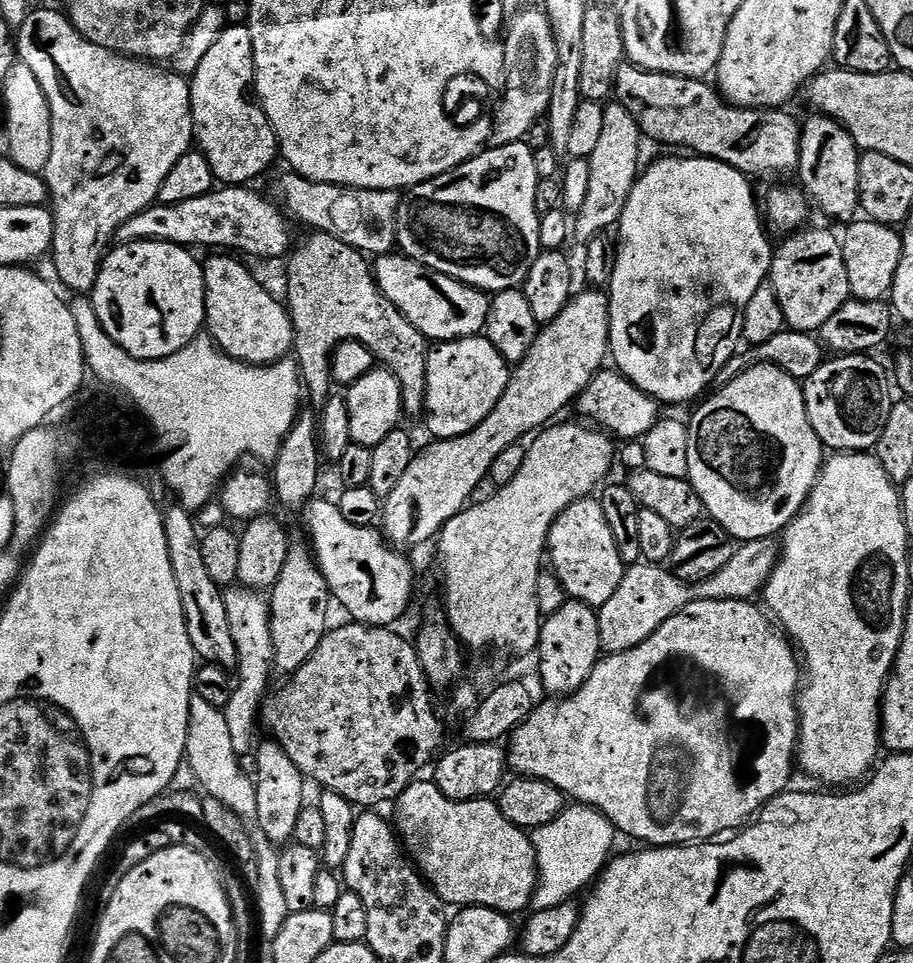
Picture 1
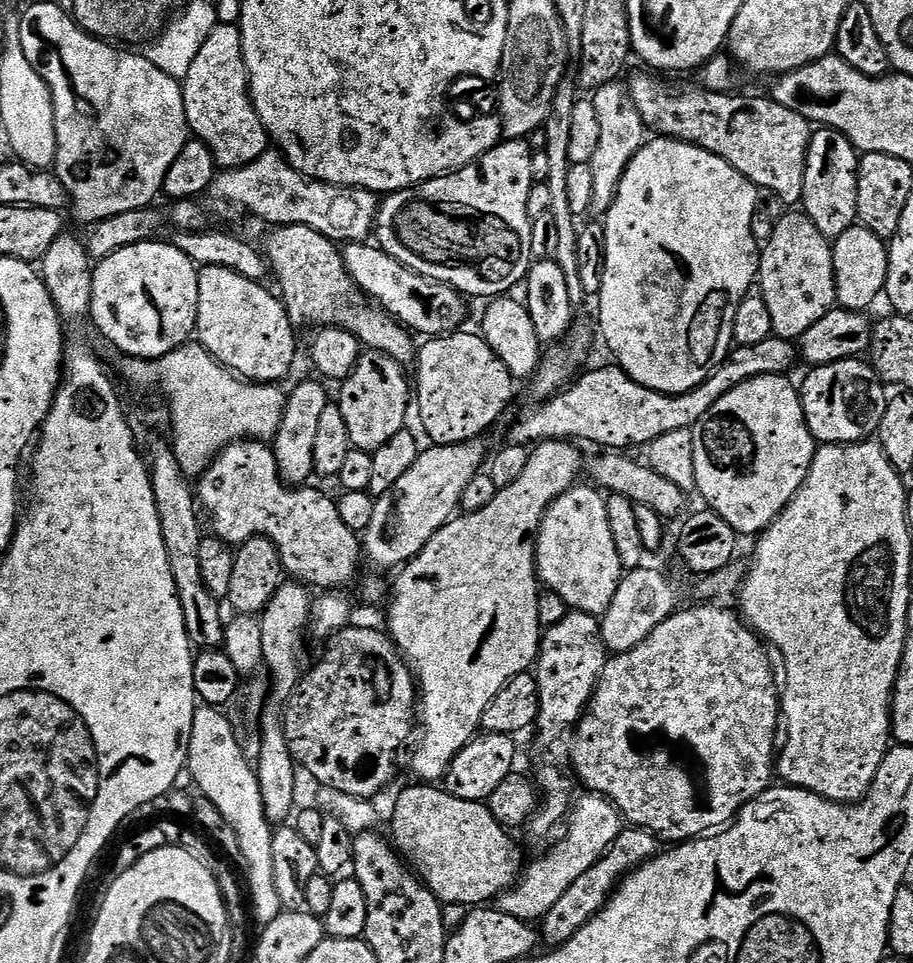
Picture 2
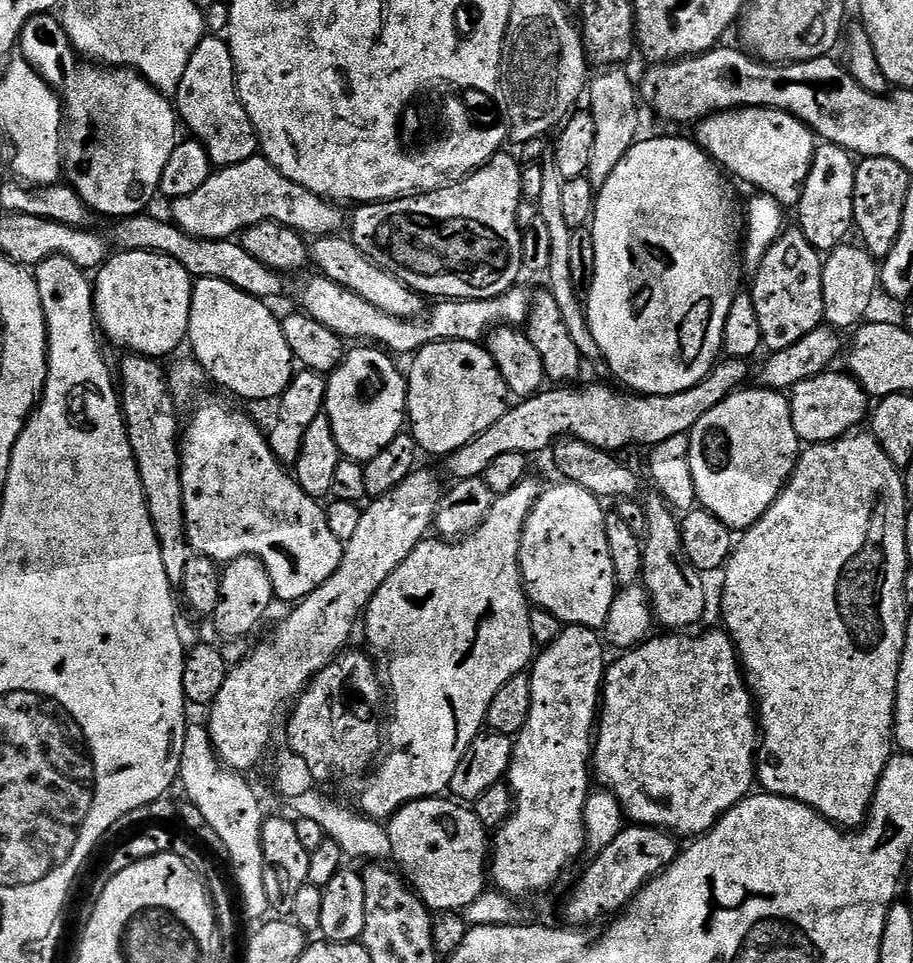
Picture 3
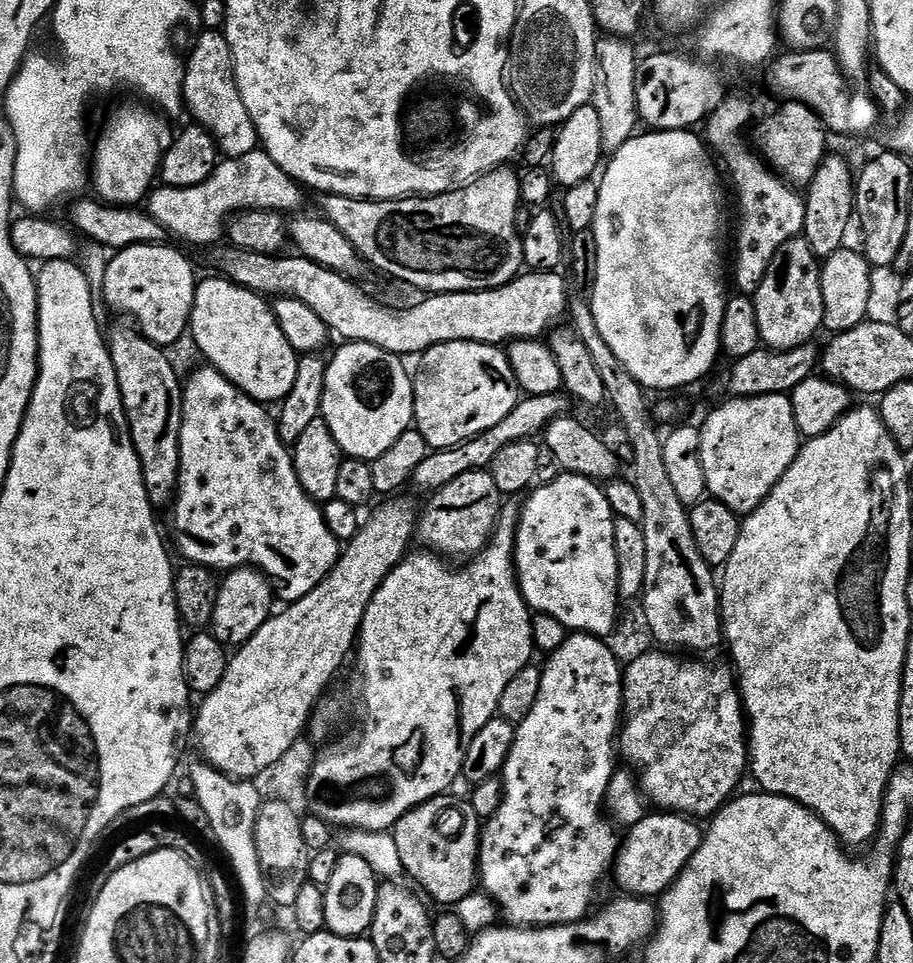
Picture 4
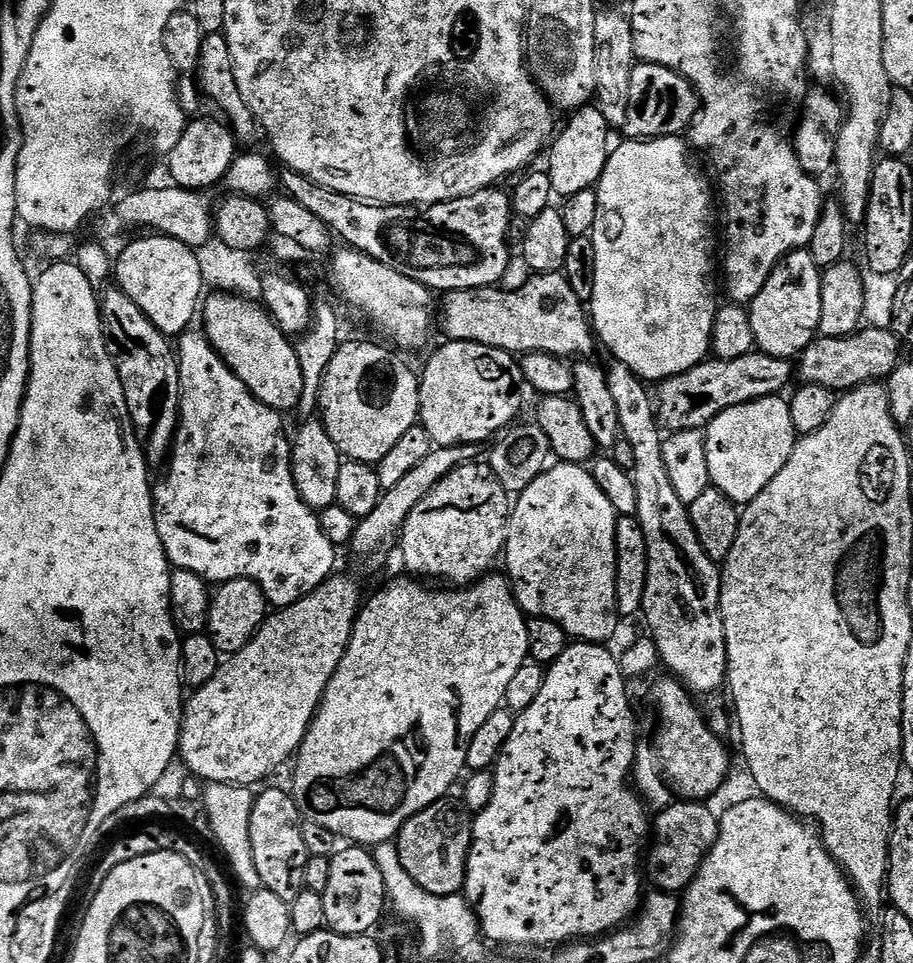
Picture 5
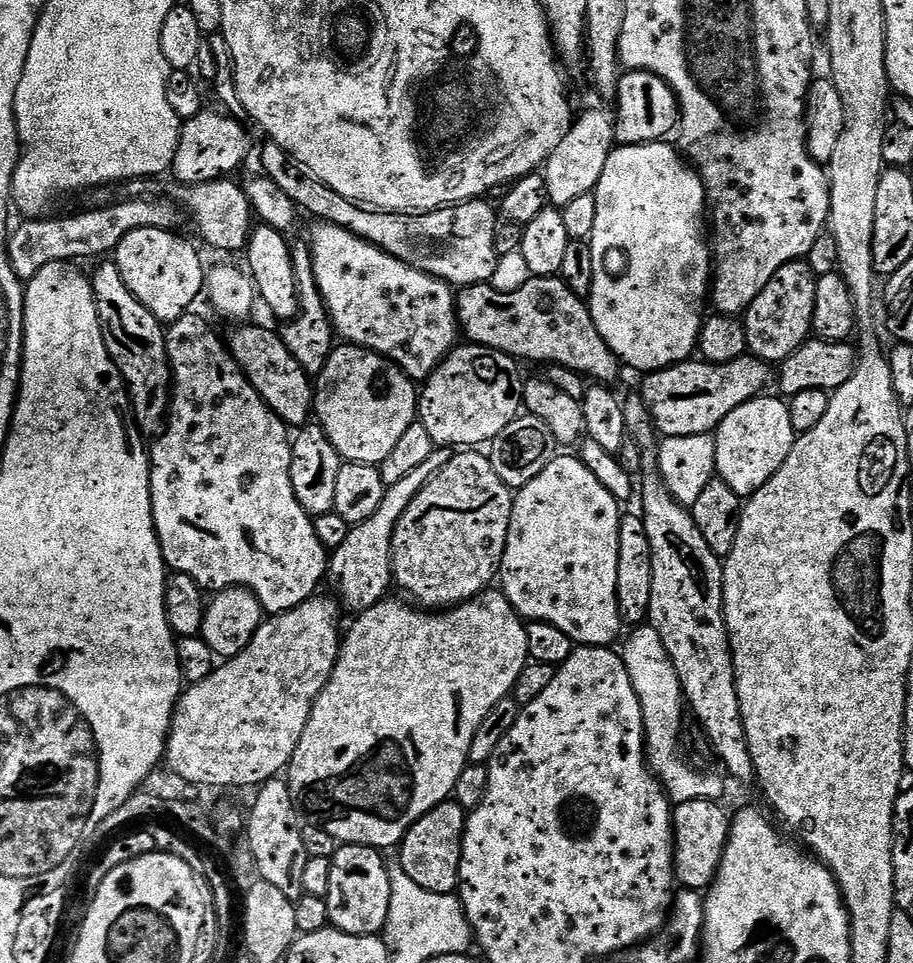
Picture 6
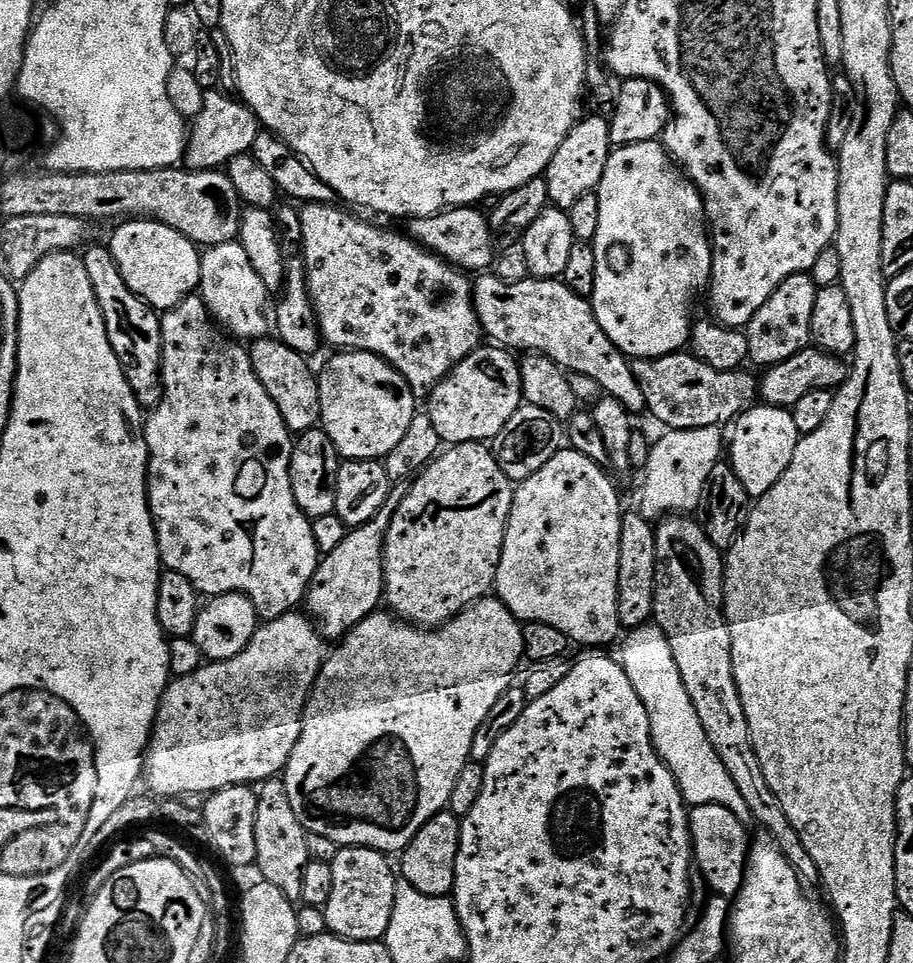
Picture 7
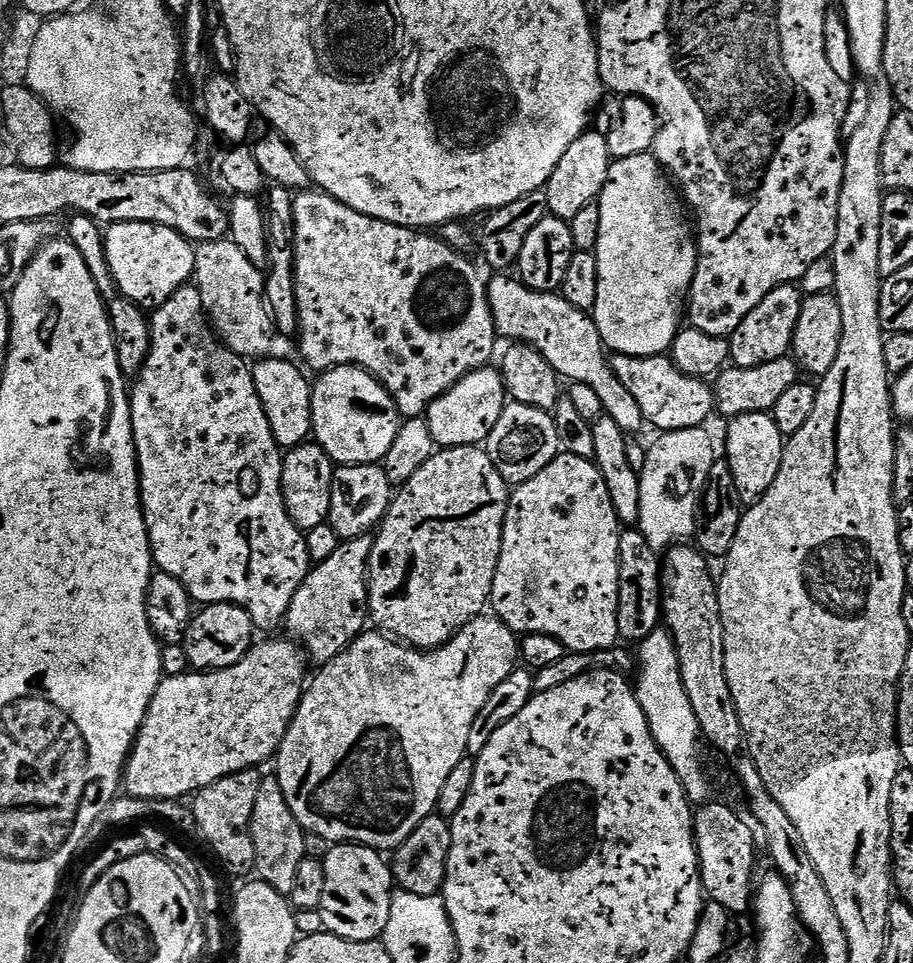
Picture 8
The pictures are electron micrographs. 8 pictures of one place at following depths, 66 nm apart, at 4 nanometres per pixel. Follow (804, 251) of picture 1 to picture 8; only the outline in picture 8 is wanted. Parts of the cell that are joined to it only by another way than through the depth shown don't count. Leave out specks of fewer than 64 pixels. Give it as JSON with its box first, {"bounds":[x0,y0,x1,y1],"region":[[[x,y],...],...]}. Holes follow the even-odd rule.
{"bounds":[731,284,805,368],"region":[[[783,284],[770,290],[770,294],[766,294],[750,314],[746,314],[744,321],[732,333],[731,363],[738,368],[753,368],[789,355],[804,301],[805,297],[796,284]]]}

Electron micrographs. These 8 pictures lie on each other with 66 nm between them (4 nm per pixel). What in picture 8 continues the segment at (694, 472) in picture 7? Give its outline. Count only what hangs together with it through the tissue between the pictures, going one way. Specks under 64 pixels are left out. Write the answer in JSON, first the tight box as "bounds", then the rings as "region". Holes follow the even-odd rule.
{"bounds":[638,426,718,550],"region":[[[701,426],[698,428],[687,428],[686,430],[674,430],[673,432],[666,432],[657,435],[657,440],[653,442],[652,449],[648,452],[648,457],[644,460],[644,468],[639,469],[640,473],[640,518],[638,521],[638,530],[650,542],[650,546],[654,546],[658,550],[667,550],[677,542],[687,541],[689,538],[695,537],[698,532],[698,517],[702,512],[702,501],[704,498],[704,489],[708,486],[708,479],[710,478],[710,470],[718,463],[718,456],[716,456],[716,444],[712,441],[712,436],[708,433],[707,427]]]}

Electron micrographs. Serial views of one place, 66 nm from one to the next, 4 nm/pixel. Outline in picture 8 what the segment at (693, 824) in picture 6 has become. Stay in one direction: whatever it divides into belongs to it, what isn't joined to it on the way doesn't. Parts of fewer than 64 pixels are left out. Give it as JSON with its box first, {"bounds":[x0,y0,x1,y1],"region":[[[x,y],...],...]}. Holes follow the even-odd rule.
{"bounds":[695,802,758,914],"region":[[[714,802],[703,803],[695,813],[696,848],[699,850],[700,880],[703,883],[705,895],[716,904],[722,905],[730,914],[742,914],[751,909],[754,894],[754,866],[756,864],[756,851],[758,845],[756,839],[742,818],[738,817],[735,807]]]}

